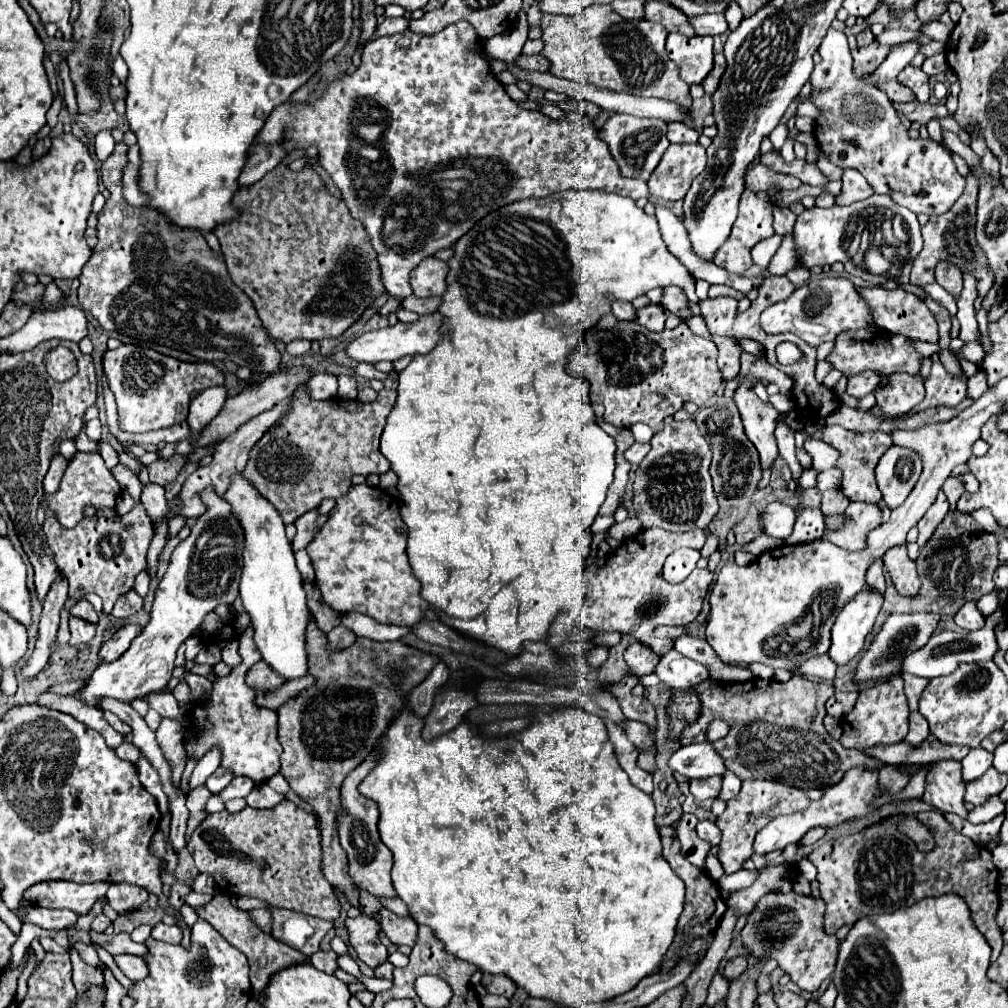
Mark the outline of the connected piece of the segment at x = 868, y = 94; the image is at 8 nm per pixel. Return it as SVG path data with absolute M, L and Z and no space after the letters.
M830 28L818 48L822 62L810 76L814 104L820 110L814 134L824 156L838 168L858 170L874 194L886 194L914 214L944 214L964 192L966 180L958 174L946 148L930 138L910 138L886 92L862 82L852 70L852 56L844 32Z

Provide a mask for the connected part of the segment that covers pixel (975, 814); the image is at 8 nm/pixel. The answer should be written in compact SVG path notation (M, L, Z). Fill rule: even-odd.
M994 796L986 804L980 804L974 810L970 810L966 820L972 822L972 824L982 824L982 822L988 822L988 820L996 818L1000 812L1004 812L1004 804L1000 802L998 796Z

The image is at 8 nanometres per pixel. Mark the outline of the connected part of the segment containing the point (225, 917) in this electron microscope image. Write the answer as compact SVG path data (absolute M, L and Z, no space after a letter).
M222 892L214 894L214 898L212 898L208 904L204 904L204 906L200 906L200 908L194 908L194 910L196 910L198 918L206 920L208 924L212 924L214 930L218 930L234 948L238 948L238 950L248 958L248 964L250 964L250 982L252 982L252 992L254 992L254 994L262 992L262 990L268 986L270 978L272 978L276 972L280 972L280 970L284 970L284 968L290 968L290 966L296 966L296 964L306 964L306 962L310 962L310 958L306 958L302 952L296 952L294 948L290 948L290 946L286 946L286 944L274 940L272 936L264 934L264 932L246 916L246 912L240 910L240 908L236 908L236 906L232 906L230 898L228 898L226 894L222 894Z

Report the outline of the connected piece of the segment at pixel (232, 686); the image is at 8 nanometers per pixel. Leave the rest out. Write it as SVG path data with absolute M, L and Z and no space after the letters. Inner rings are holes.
M248 626L246 632L239 638L239 654L242 662L230 670L228 676L220 678L218 684L218 696L210 696L208 702L202 702L196 708L196 714L192 714L192 720L196 724L196 738L192 738L186 744L188 756L194 756L196 760L204 756L212 746L222 748L222 766L232 768L238 776L248 776L256 784L266 782L274 774L280 772L280 754L282 746L276 738L276 712L268 708L258 708L254 704L256 692L246 686L244 674L256 662L262 659L254 642L254 628Z

